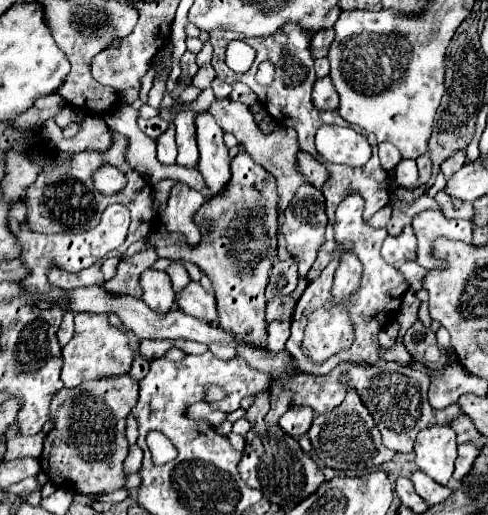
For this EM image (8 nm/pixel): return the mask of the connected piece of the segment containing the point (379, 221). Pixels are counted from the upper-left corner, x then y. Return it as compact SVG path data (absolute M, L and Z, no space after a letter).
M390 206L388 208L382 208L370 220L366 220L366 224L372 226L372 228L384 228L388 224L388 220L390 220L390 214L392 214L392 208Z

